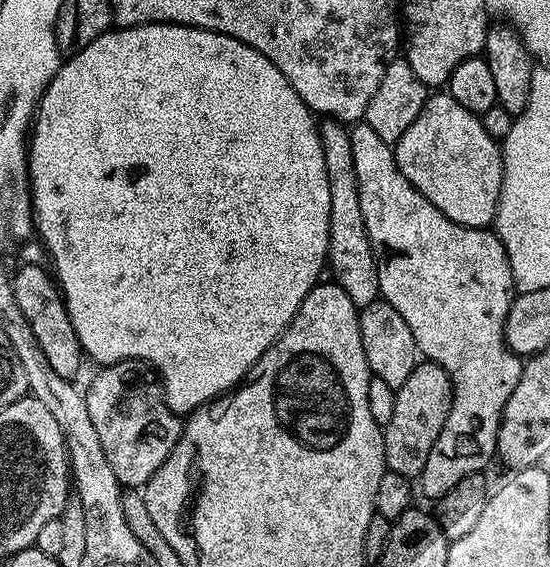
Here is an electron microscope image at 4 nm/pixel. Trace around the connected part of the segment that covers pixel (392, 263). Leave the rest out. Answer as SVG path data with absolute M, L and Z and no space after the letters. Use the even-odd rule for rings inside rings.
M365 123L355 124L350 129L350 142L356 167L356 187L360 191L360 211L364 211L364 227L378 264L381 300L392 303L392 307L400 311L404 323L412 327L419 354L425 360L435 361L444 367L450 376L452 396L448 419L444 423L444 431L440 431L440 439L432 443L432 452L428 455L428 463L424 463L424 471L416 479L421 496L423 493L426 497L437 499L448 495L460 479L483 472L482 461L478 458L482 453L482 425L494 427L501 422L504 399L510 396L522 374L523 358L507 350L502 332L498 330L498 313L508 313L516 296L512 267L497 233L489 228L469 229L460 223L452 223L452 219L432 207L432 203L428 203L428 199L424 199L424 195L420 195L408 179L404 179L394 158L391 142L380 139L372 127ZM442 313L486 313L486 317L466 317L466 321L454 321L454 317L450 317L450 321L446 321Z

